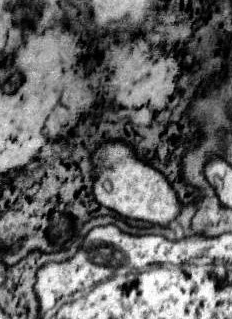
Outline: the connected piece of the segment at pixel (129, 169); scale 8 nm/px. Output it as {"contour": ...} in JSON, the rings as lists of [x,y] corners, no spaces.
{"contour":[[[110,143],[110,147],[102,147],[98,155],[98,179],[94,181],[94,197],[100,205],[138,221],[148,221],[154,225],[168,227],[182,211],[182,203],[178,201],[176,191],[170,187],[166,177],[154,167],[130,155],[130,147],[122,147],[122,143]]]}

